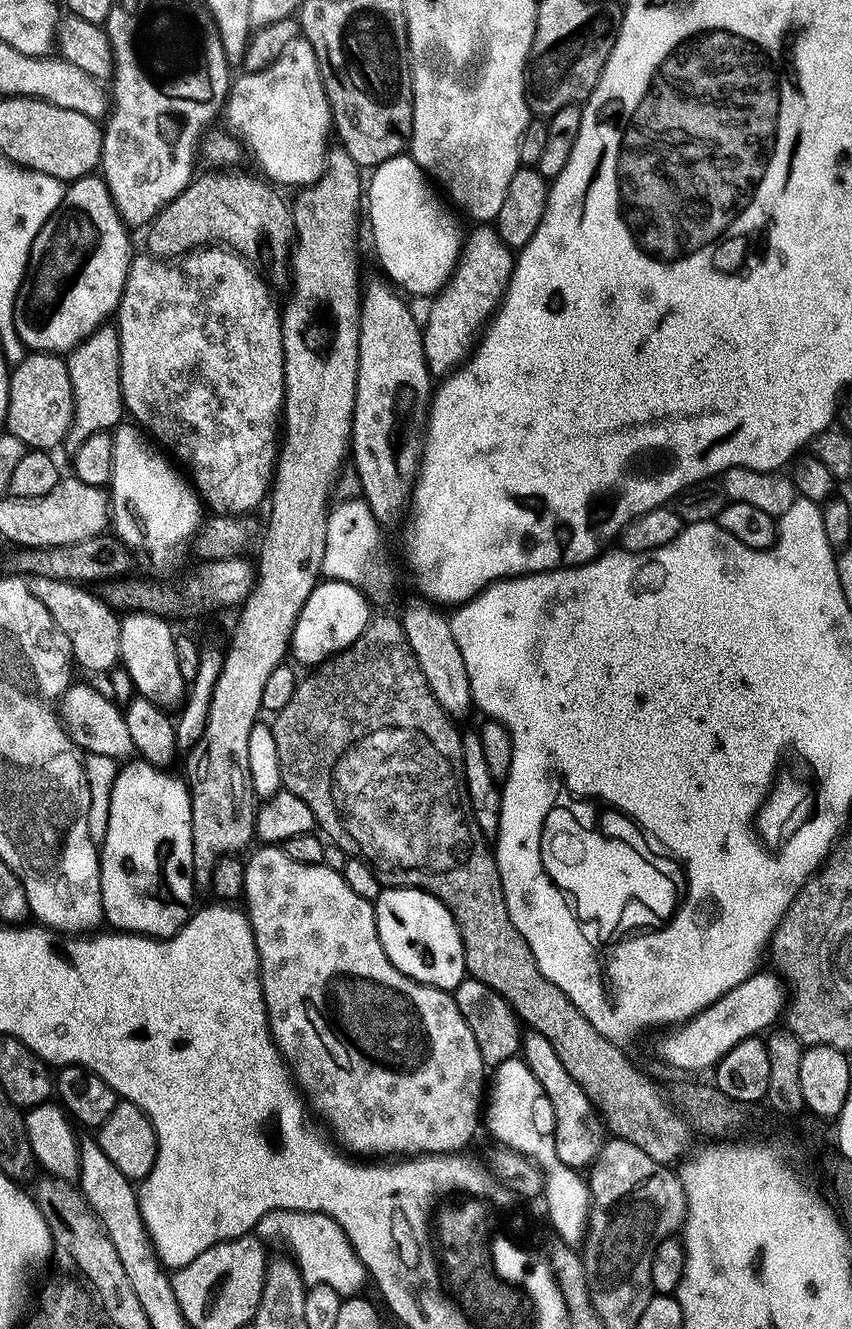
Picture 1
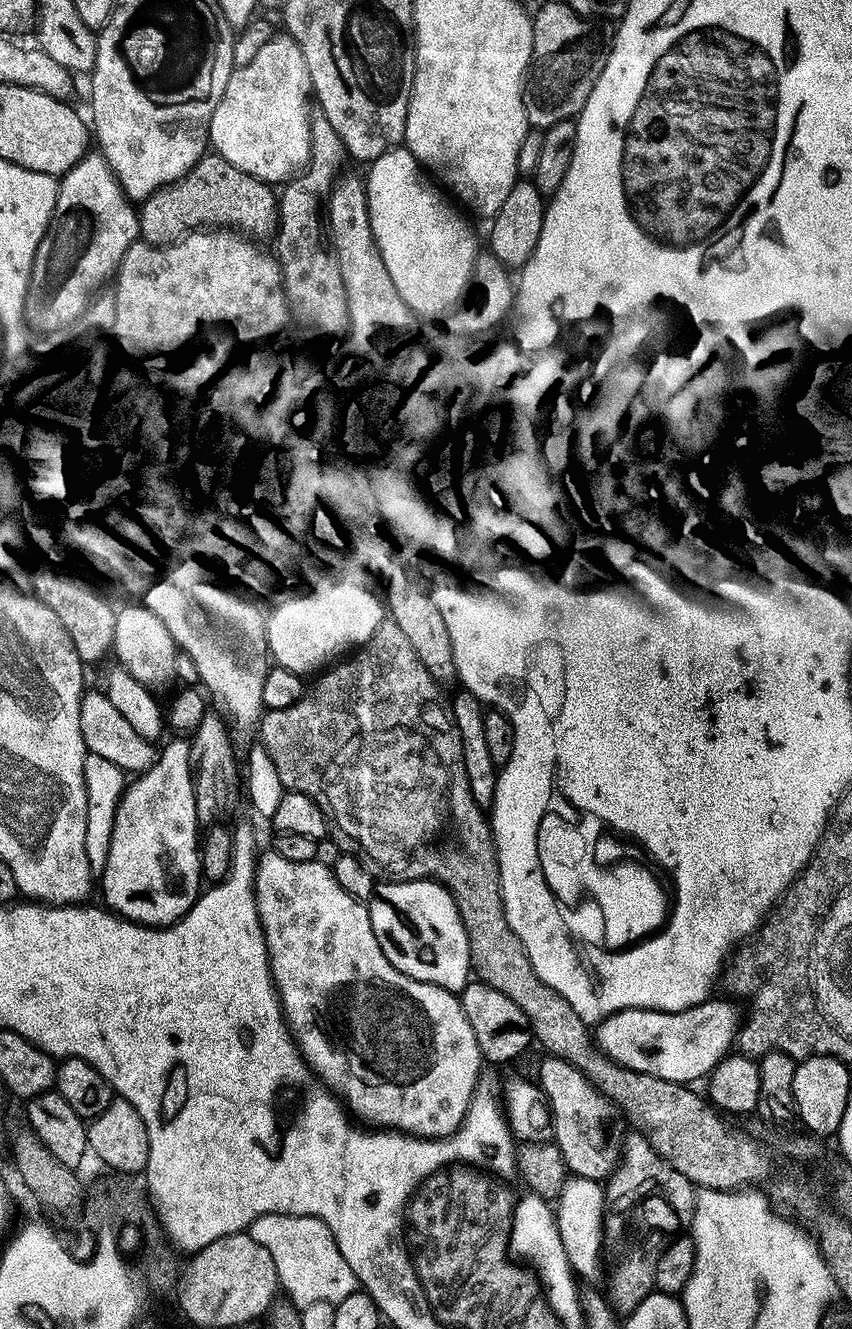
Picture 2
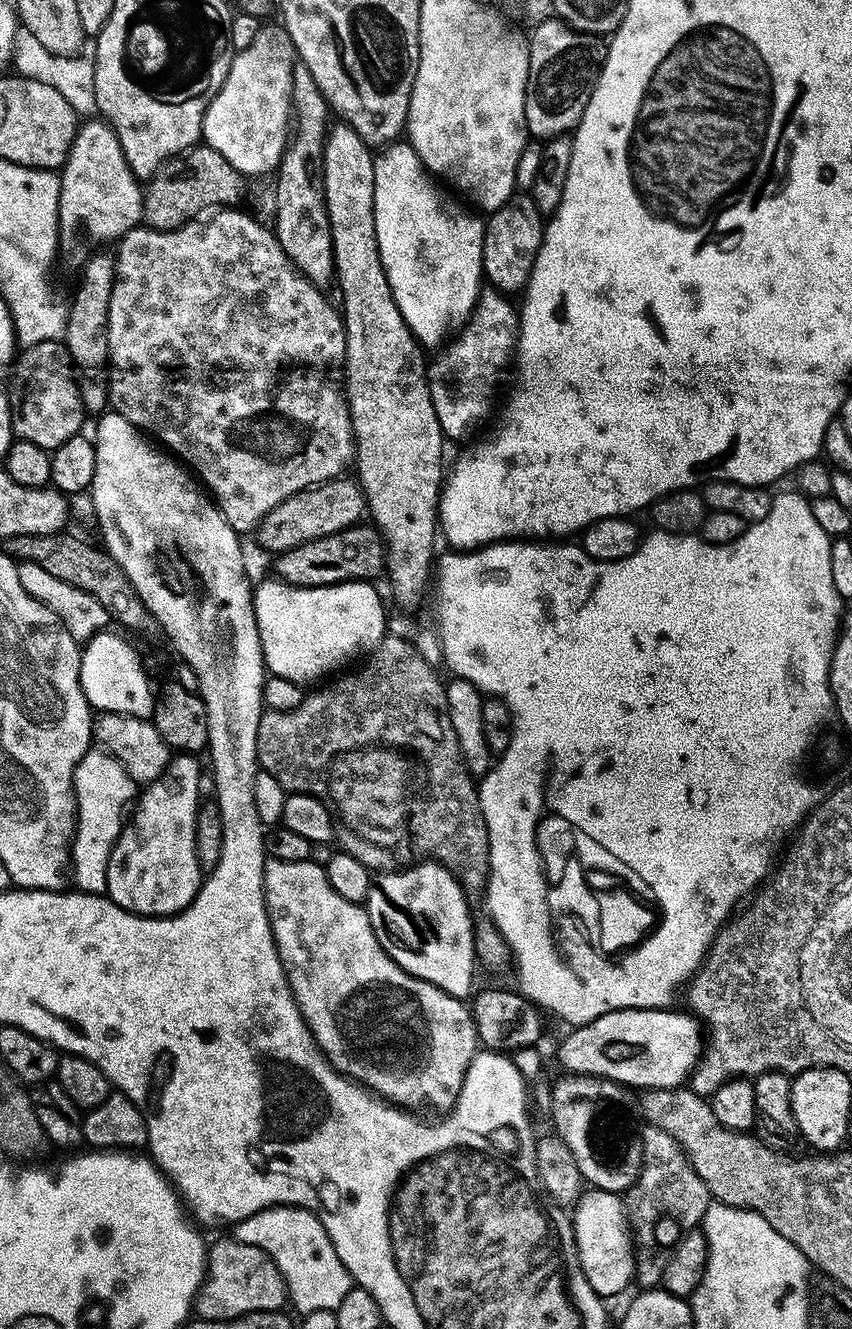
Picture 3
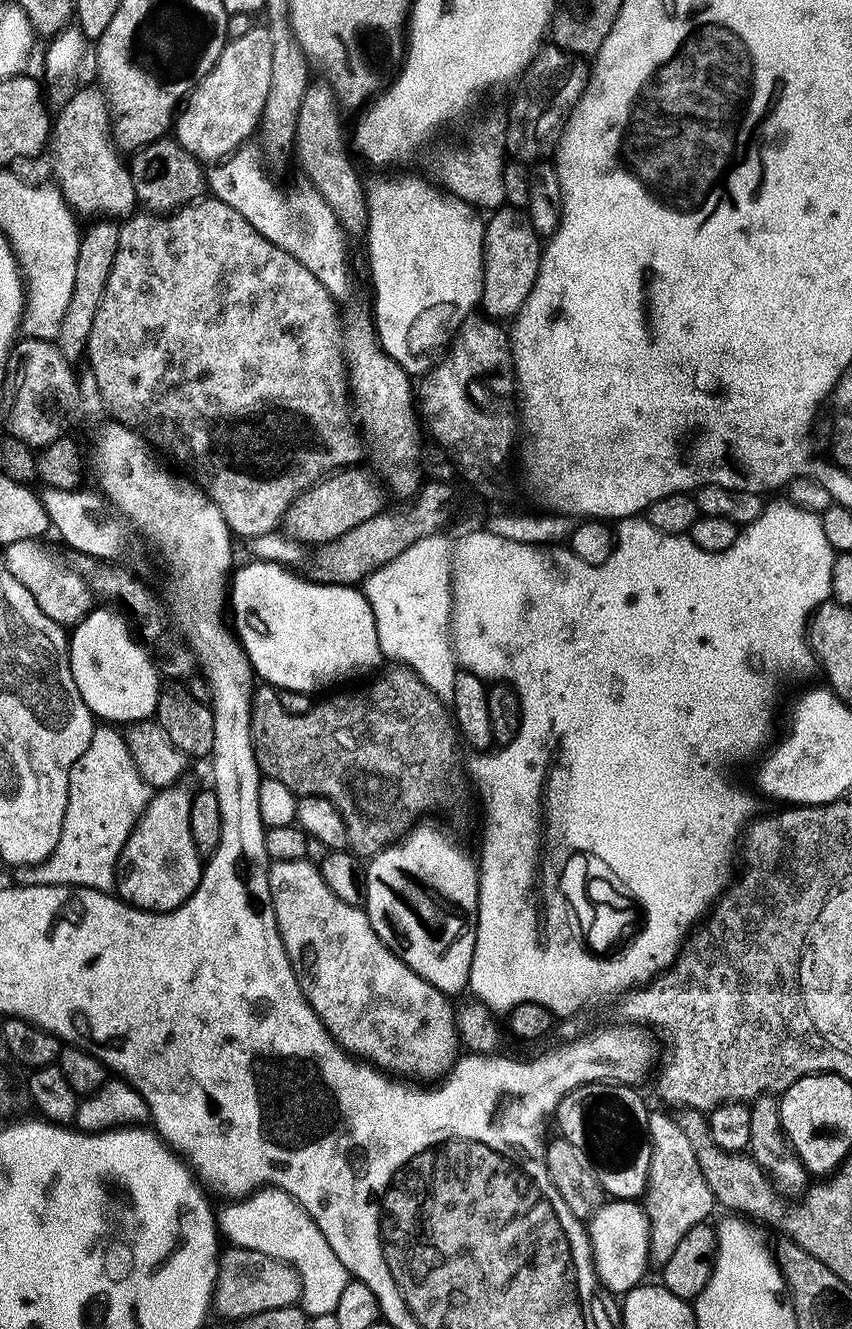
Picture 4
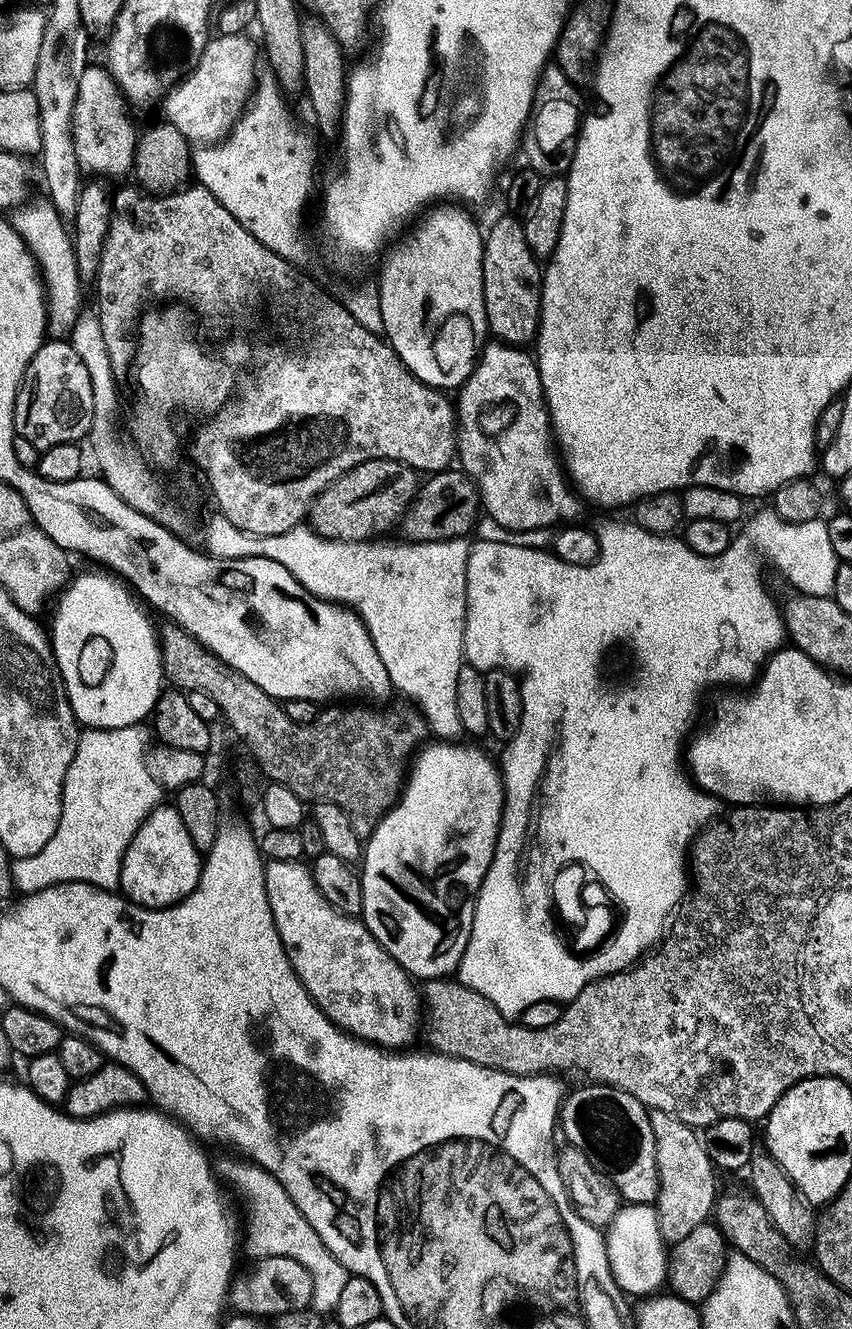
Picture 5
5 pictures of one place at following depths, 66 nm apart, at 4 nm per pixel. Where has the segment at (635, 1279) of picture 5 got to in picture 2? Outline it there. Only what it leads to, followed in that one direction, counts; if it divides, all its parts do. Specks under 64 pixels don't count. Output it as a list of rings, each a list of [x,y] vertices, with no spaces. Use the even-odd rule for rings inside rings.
[[[569,1177],[564,1184],[560,1197],[556,1201],[556,1223],[562,1237],[562,1246],[566,1250],[567,1260],[573,1271],[583,1280],[590,1282],[603,1277],[604,1270],[600,1268],[600,1258],[603,1249],[603,1223],[608,1204],[605,1187],[596,1180]]]

